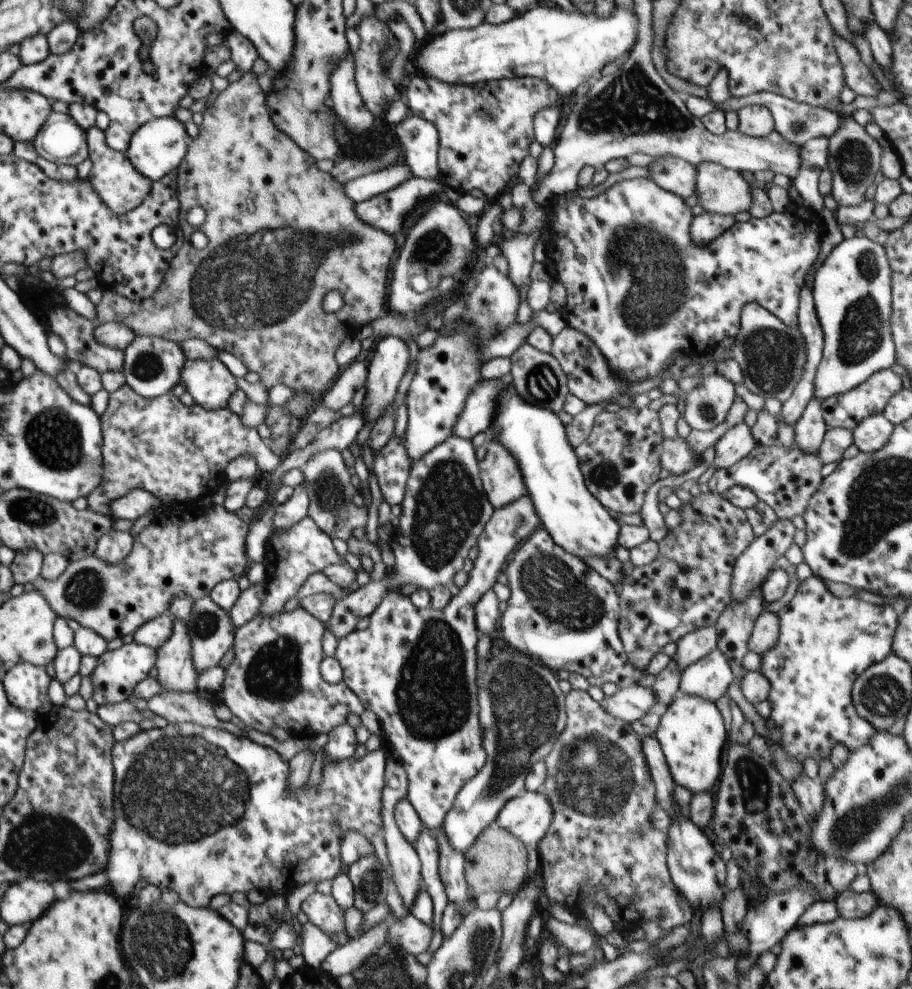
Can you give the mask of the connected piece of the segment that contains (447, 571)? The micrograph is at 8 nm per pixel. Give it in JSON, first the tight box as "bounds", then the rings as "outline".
{"bounds":[327,435,495,640],"outline":[[[452,435],[442,444],[427,452],[420,460],[412,463],[405,488],[404,500],[401,502],[402,513],[399,516],[399,526],[394,528],[388,542],[394,553],[395,562],[393,570],[386,574],[381,581],[369,581],[354,592],[346,592],[344,597],[338,599],[334,605],[327,626],[334,636],[340,640],[356,630],[356,624],[364,617],[374,612],[384,595],[392,588],[400,588],[412,583],[417,588],[426,589],[452,582],[454,575],[462,571],[464,562],[468,558],[468,551],[476,546],[485,524],[490,520],[495,508],[488,500],[483,489],[479,461],[476,459],[476,450],[472,441]]]}

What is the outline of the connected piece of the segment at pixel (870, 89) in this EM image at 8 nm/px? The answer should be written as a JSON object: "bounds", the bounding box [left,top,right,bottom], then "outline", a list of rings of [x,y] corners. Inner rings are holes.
{"bounds":[833,34,880,96],"outline":[[[833,34],[833,45],[841,62],[845,85],[864,96],[877,96],[880,91],[871,70],[862,62],[858,49],[842,35]]]}

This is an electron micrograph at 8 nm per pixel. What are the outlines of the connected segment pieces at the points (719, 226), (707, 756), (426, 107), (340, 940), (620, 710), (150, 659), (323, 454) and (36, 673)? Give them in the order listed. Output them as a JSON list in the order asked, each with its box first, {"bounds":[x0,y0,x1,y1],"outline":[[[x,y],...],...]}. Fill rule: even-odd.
[{"bounds":[689,211,736,244],"outline":[[[706,211],[693,218],[689,234],[694,244],[706,244],[718,238],[736,222],[732,215]]]},{"bounds":[655,695,730,795],"outline":[[[692,695],[682,696],[667,707],[666,713],[660,719],[655,737],[661,744],[675,784],[688,789],[693,795],[711,793],[714,784],[719,781],[723,768],[721,763],[730,740],[719,708],[712,701],[704,700],[704,697]]]},{"bounds":[406,72,560,202],"outline":[[[415,72],[406,88],[410,114],[430,121],[439,134],[438,179],[459,194],[482,190],[487,200],[493,202],[503,193],[508,182],[517,175],[521,160],[529,155],[529,146],[535,139],[534,115],[543,108],[560,105],[559,92],[548,82],[536,77],[514,77],[490,83],[451,85]]]},{"bounds":[301,891,348,944],"outline":[[[315,891],[302,902],[301,910],[312,924],[328,936],[338,934],[337,937],[330,936],[337,944],[346,944],[348,938],[345,931],[345,912],[332,895]]]},{"bounds":[601,685,658,723],"outline":[[[632,685],[628,688],[619,688],[614,695],[606,697],[601,705],[612,716],[633,723],[646,716],[656,703],[658,699],[652,687]]]},{"bounds":[90,642,156,705],"outline":[[[136,642],[123,644],[116,650],[107,650],[98,657],[98,665],[90,675],[93,699],[98,705],[113,705],[130,700],[135,694],[135,688],[150,674],[154,664],[156,664],[156,650]]]},{"bounds":[301,449,366,538],"outline":[[[326,449],[313,454],[306,464],[301,468],[303,472],[303,485],[310,497],[308,507],[309,513],[314,516],[318,526],[327,531],[331,538],[349,538],[352,530],[361,525],[366,525],[366,506],[358,507],[352,502],[352,497],[359,493],[359,490],[350,483],[352,474],[346,467],[342,453],[336,449]]]},{"bounds":[1,662,54,711],"outline":[[[20,662],[13,667],[8,667],[1,680],[7,691],[8,700],[18,708],[36,711],[50,701],[50,686],[54,678],[48,675],[46,667]]]}]

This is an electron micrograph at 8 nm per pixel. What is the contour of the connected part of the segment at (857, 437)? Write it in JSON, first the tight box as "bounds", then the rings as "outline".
{"bounds":[853,415,894,453],"outline":[[[870,415],[853,428],[853,443],[865,453],[878,451],[890,438],[894,425],[883,415]]]}

